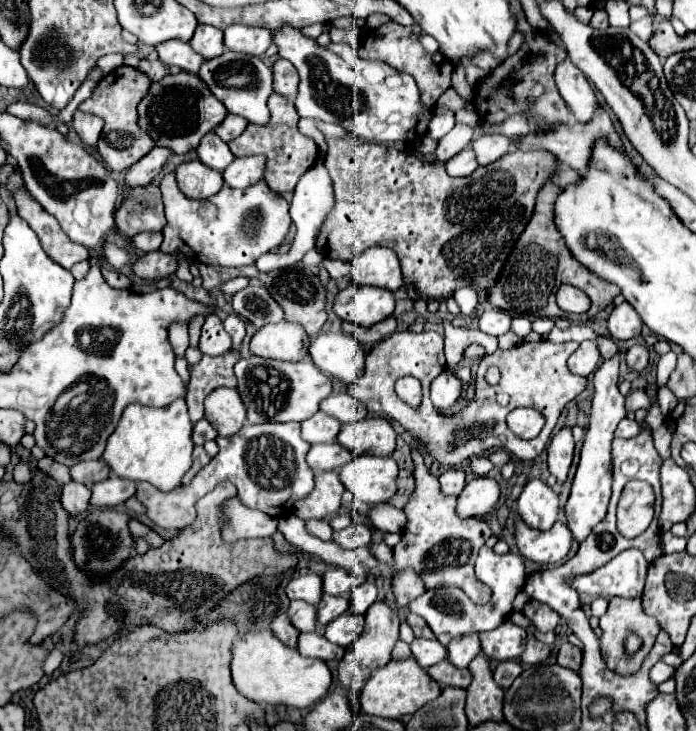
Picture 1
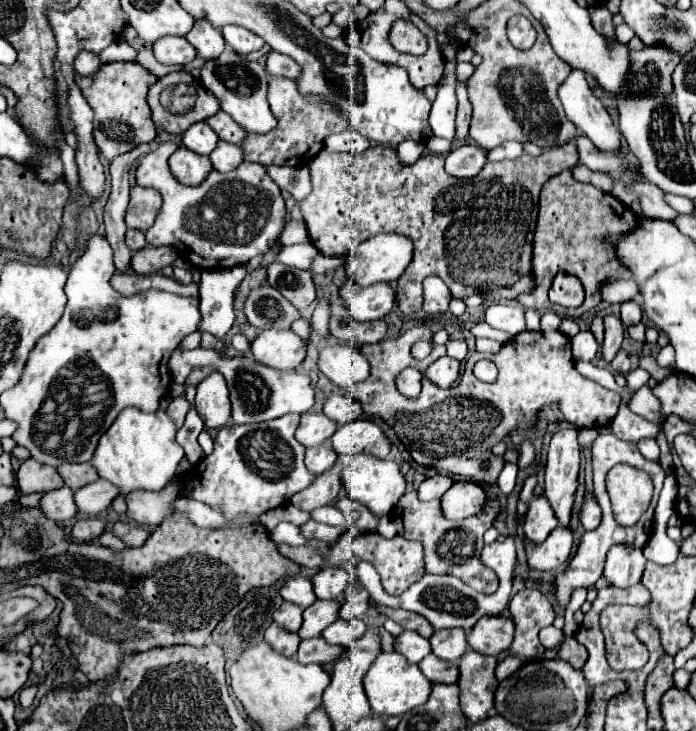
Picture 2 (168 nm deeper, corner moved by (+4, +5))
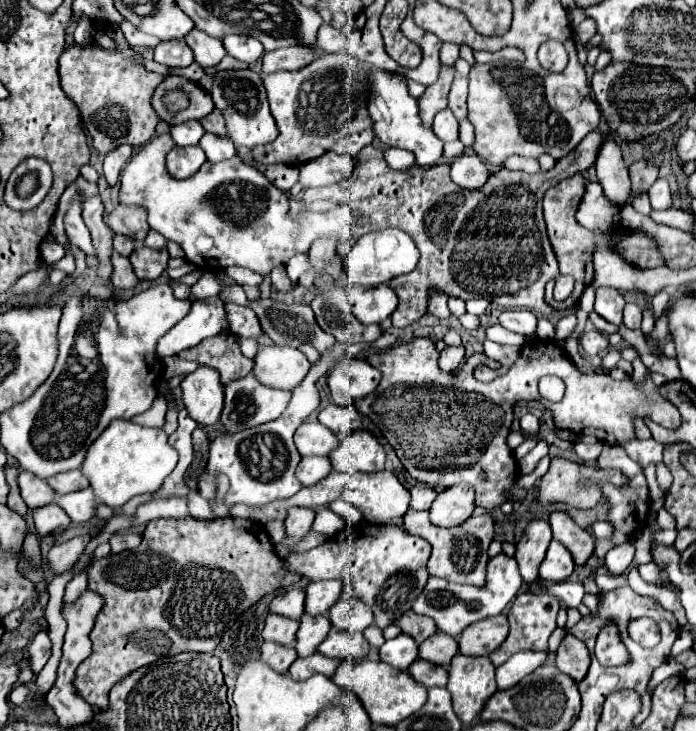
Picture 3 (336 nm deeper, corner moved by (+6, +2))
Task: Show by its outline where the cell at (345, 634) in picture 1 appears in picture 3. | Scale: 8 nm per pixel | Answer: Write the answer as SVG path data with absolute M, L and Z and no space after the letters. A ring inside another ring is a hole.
M331 629L327 639L319 645L319 653L331 659L365 659L369 653L369 643L363 633L343 633Z

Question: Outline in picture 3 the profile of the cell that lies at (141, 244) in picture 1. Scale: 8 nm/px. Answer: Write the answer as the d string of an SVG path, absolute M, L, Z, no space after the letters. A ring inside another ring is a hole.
M115 235L115 237L113 237L113 249L115 249L119 255L129 257L129 255L131 255L131 251L133 251L133 247L135 247L133 239L123 237L123 235Z

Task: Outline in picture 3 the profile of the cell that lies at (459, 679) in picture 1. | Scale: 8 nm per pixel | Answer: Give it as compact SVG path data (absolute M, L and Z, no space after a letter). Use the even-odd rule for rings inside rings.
M415 659L413 665L409 667L409 673L415 681L419 681L427 689L447 685L447 669L425 659Z

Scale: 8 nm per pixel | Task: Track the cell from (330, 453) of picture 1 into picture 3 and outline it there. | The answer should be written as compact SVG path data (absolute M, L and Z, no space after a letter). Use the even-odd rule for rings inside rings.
M303 457L299 469L295 471L295 477L301 481L303 487L311 487L319 483L323 477L327 477L329 471L331 471L329 457Z

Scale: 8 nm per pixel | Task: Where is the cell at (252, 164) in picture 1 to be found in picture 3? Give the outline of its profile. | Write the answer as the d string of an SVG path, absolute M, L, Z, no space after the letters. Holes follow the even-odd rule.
M205 133L203 139L199 141L199 145L203 145L203 151L205 151L205 155L211 163L231 159L237 153L235 145L229 137L219 137L219 135L213 135L213 133Z

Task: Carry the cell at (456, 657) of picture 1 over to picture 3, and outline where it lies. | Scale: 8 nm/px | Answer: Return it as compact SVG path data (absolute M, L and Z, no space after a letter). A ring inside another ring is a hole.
M437 631L419 645L419 657L427 659L427 661L433 661L435 665L447 667L451 657L457 653L457 649L459 647L457 647L455 637L443 633L443 631Z

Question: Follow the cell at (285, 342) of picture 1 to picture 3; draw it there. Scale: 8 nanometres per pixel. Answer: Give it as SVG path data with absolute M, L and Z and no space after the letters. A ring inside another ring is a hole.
M273 345L259 349L253 375L261 385L291 391L303 381L309 369L311 363L299 349Z

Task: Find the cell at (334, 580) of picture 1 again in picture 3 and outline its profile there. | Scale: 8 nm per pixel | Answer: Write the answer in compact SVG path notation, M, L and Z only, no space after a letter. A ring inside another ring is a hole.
M329 579L329 581L315 581L309 583L305 589L305 613L309 615L323 615L331 609L333 603L339 601L343 591L343 581Z

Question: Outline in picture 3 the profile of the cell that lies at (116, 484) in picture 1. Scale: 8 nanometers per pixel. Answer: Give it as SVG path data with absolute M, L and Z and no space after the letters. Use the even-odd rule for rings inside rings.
M93 489L67 493L63 497L57 497L55 503L71 517L71 521L75 525L83 525L83 523L87 523L87 521L91 521L95 517L95 495L93 495Z

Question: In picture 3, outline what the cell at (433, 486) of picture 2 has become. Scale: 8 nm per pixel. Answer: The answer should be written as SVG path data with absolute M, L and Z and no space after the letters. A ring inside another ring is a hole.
M423 485L411 487L411 509L427 511L431 507L431 503L435 501L435 497L437 497L437 493L431 487L423 487Z

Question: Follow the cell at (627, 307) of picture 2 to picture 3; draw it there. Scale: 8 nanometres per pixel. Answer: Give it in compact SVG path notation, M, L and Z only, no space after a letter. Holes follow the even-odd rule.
M627 303L623 311L623 323L629 329L639 329L641 327L641 307L635 303Z

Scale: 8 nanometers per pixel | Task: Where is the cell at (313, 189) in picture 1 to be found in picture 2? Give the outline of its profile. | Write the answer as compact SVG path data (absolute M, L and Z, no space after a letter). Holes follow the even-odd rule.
M241 264L229 270L203 270L199 282L199 308L201 308L201 332L211 332L223 338L233 320L233 292L239 282L249 274L249 266Z

